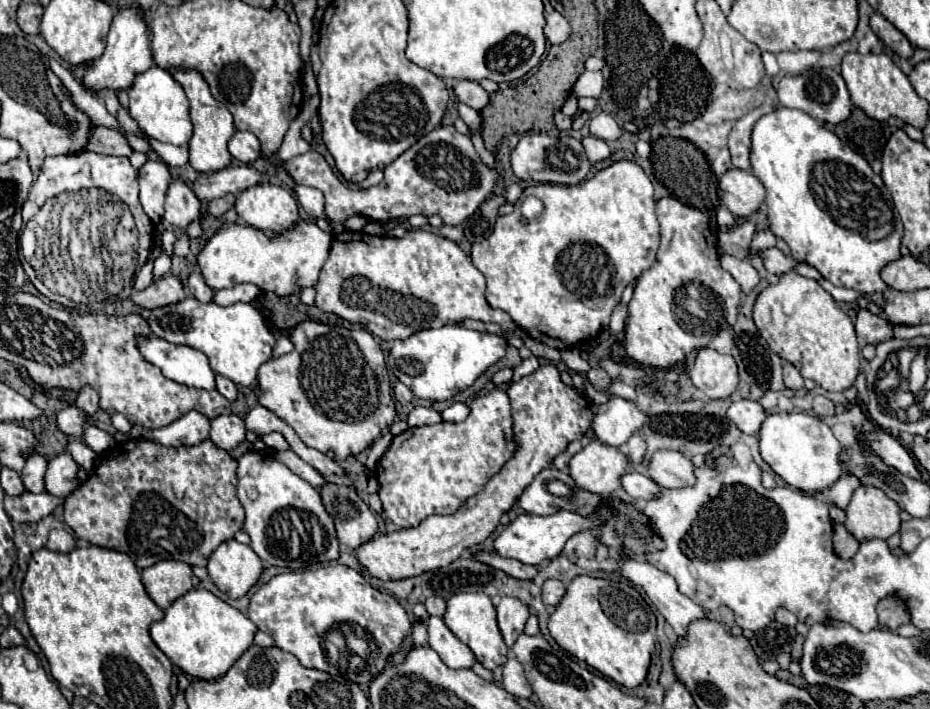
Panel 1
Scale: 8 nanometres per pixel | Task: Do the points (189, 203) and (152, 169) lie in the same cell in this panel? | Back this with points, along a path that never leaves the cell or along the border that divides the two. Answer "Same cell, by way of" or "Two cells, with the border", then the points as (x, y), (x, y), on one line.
Two cells, with the border (163, 225), (162, 219), (164, 216), (164, 203), (166, 193), (172, 179)

